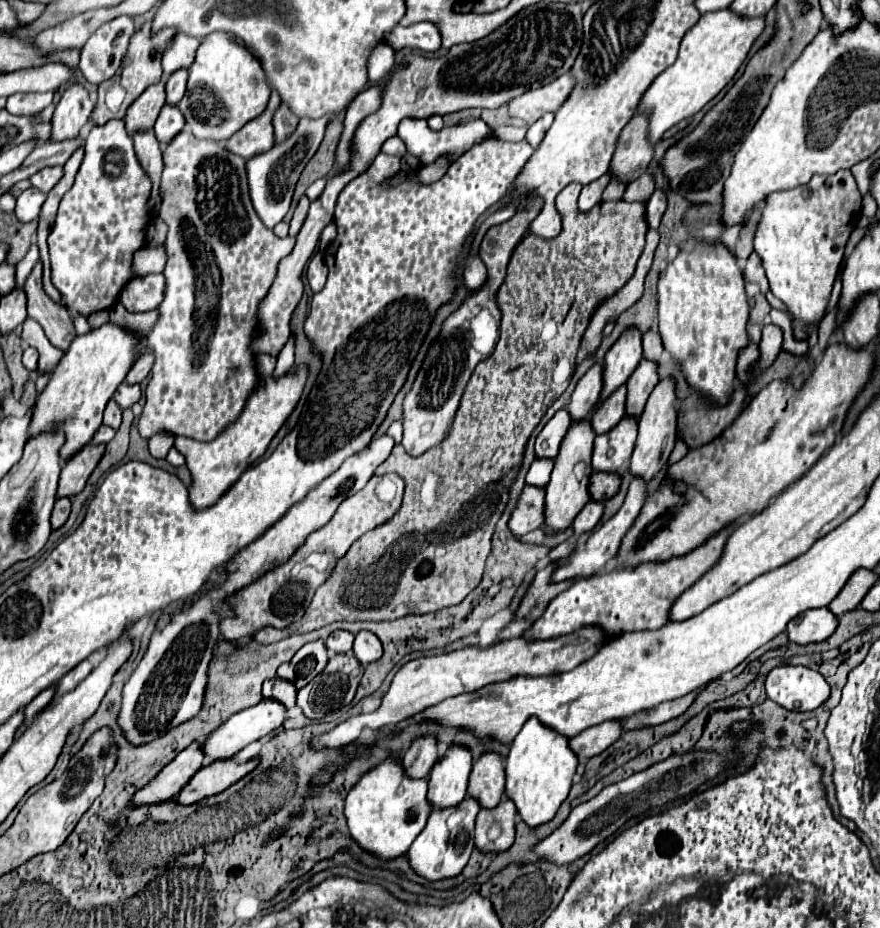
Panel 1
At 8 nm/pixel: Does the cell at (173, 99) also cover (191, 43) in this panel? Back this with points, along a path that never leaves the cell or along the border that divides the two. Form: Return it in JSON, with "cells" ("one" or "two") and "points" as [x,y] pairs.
{"cells":"two","points":[[166,79],[170,78],[170,75],[172,75],[172,73],[175,73],[180,69],[189,70]]}

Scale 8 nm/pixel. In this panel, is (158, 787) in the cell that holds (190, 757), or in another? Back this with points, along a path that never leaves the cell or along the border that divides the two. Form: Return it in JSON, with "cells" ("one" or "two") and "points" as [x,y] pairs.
{"cells":"one","points":[[174,773]]}

